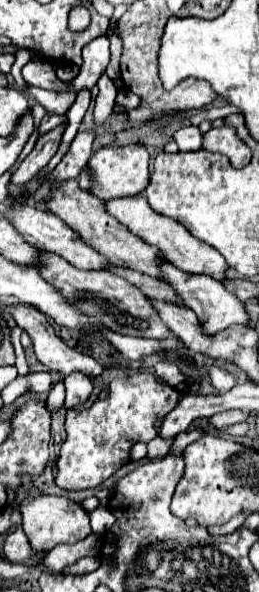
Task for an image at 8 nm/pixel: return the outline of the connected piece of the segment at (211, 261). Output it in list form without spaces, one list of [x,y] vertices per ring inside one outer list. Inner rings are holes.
[[[144,195],[110,199],[110,201],[104,201],[104,205],[106,205],[106,211],[114,219],[122,221],[122,225],[126,225],[130,229],[130,233],[134,233],[136,237],[142,237],[142,241],[146,241],[148,245],[154,245],[162,253],[162,257],[166,257],[166,261],[172,263],[174,267],[178,267],[186,273],[206,273],[218,281],[224,279],[224,271],[228,265],[222,259],[222,255],[218,251],[214,251],[212,247],[208,247],[204,241],[198,241],[192,233],[188,233],[188,229],[184,225],[178,225],[178,221],[172,221],[170,217],[160,215],[160,213],[154,213]]]

